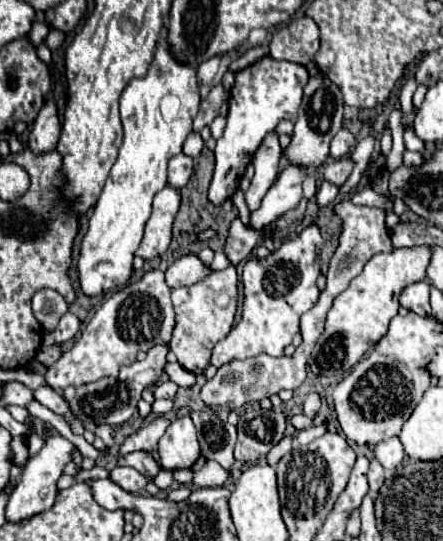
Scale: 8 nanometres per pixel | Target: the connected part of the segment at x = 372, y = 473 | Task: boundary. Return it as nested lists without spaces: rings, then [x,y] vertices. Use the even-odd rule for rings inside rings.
[[[372,460],[370,462],[370,470],[368,470],[368,482],[370,482],[370,494],[376,496],[378,494],[378,488],[382,486],[384,482],[384,468],[378,460]]]

